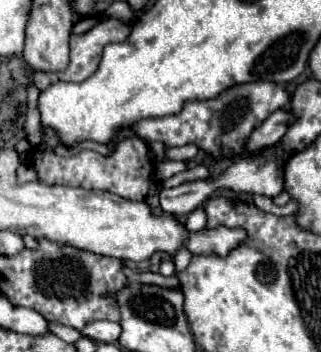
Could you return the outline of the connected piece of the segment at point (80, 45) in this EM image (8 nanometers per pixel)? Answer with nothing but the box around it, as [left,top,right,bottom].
[33,18,131,90]

